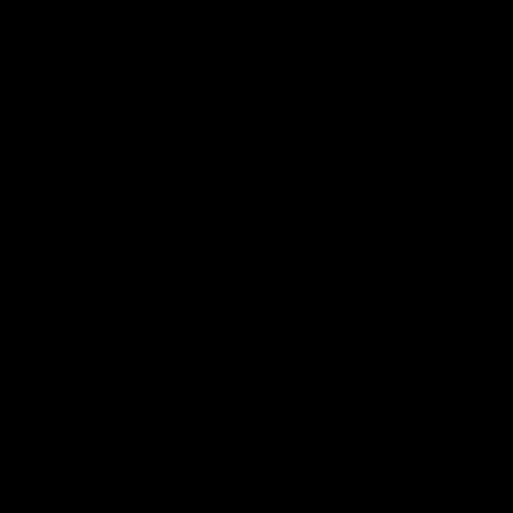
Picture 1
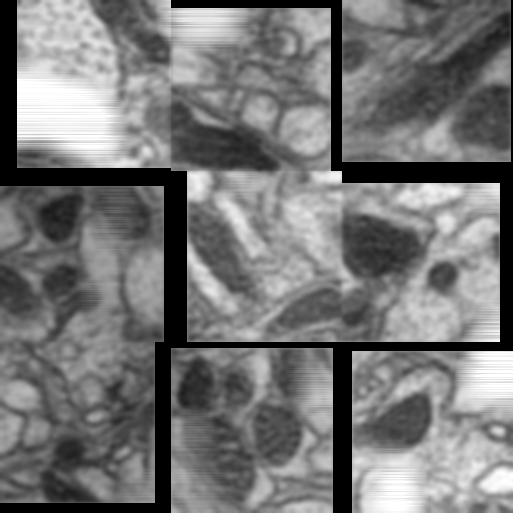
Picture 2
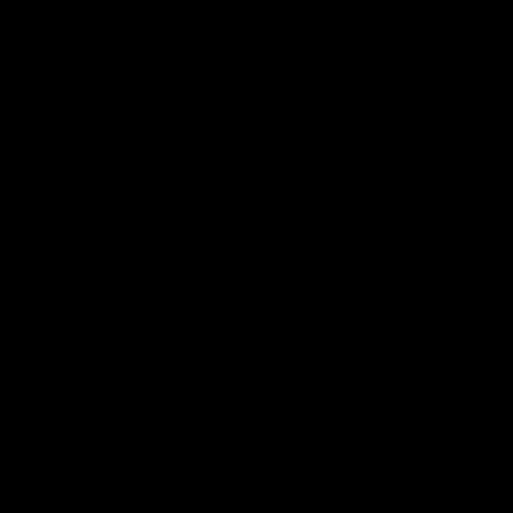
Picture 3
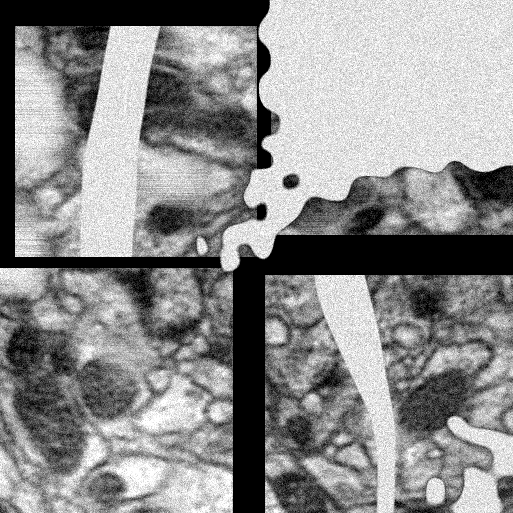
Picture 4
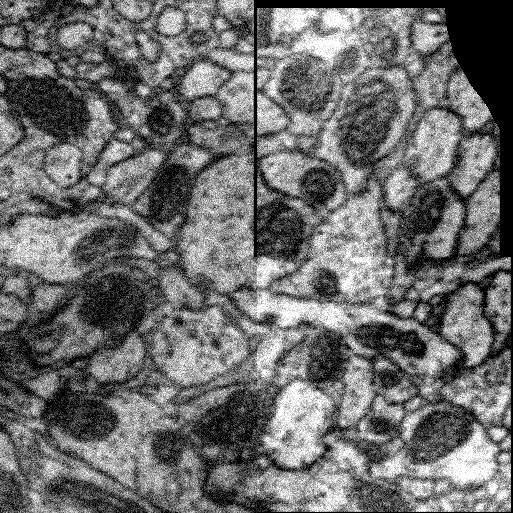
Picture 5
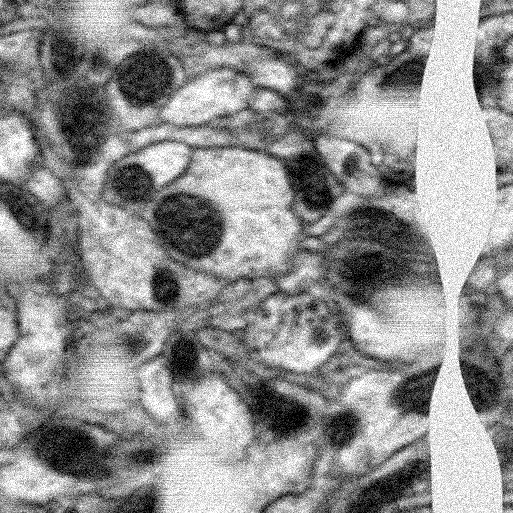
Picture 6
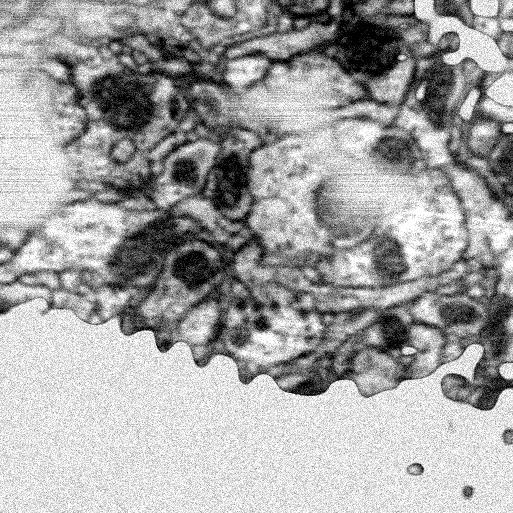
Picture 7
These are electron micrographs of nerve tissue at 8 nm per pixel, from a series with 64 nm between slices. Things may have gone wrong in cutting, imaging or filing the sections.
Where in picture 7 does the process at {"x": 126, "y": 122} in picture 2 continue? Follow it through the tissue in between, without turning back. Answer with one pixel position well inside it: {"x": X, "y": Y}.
{"x": 247, "y": 268}

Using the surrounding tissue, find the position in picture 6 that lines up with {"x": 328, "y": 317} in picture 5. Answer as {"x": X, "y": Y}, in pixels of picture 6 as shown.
{"x": 172, "y": 320}

